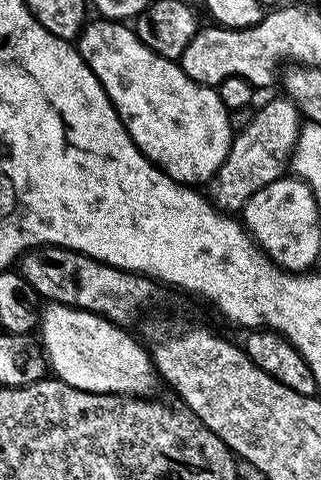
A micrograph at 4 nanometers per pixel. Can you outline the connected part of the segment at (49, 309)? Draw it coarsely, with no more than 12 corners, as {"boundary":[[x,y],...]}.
{"boundary":[[49,302],[38,342],[74,389],[151,396],[143,342],[101,315]]}

